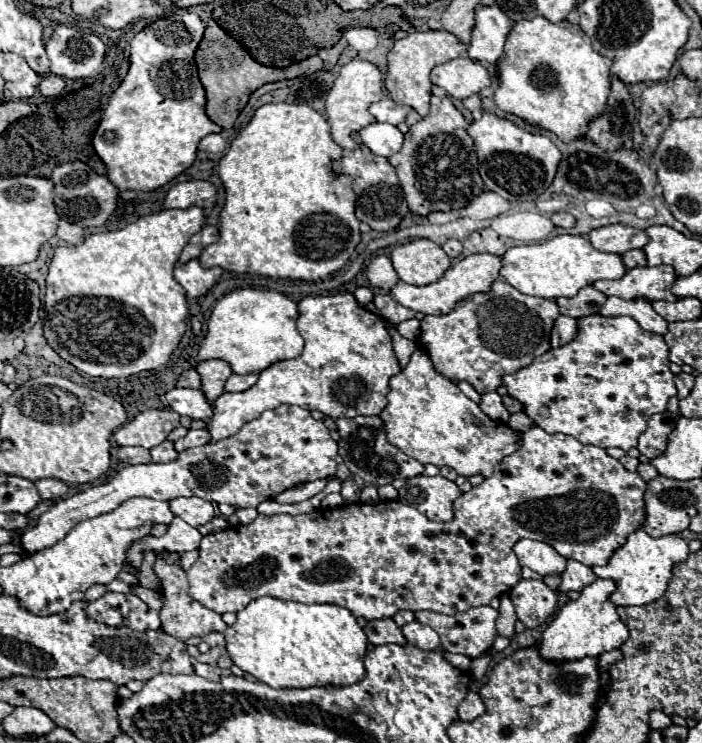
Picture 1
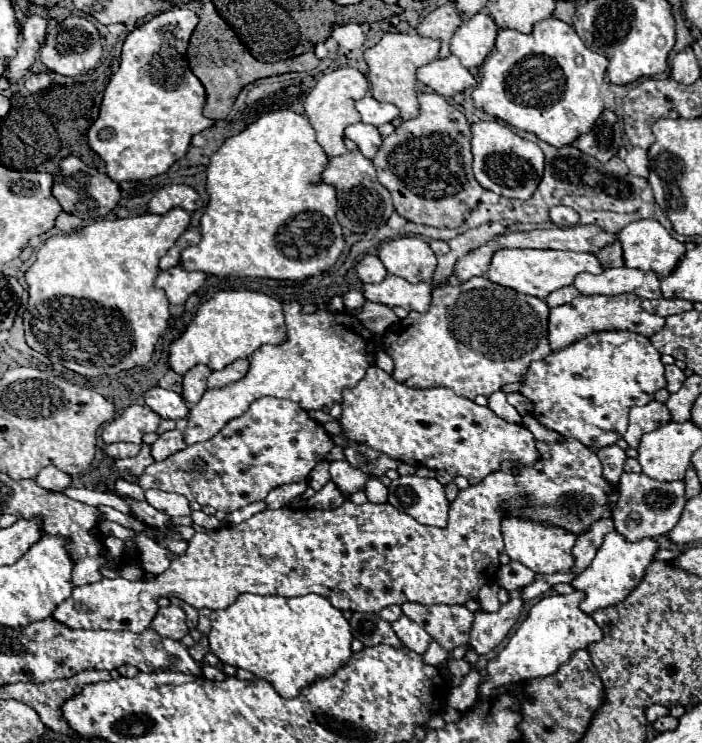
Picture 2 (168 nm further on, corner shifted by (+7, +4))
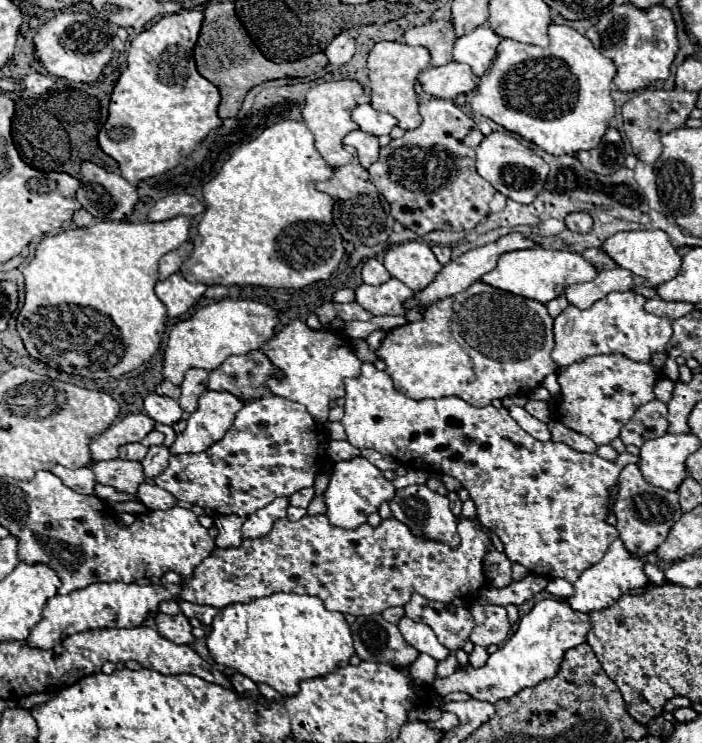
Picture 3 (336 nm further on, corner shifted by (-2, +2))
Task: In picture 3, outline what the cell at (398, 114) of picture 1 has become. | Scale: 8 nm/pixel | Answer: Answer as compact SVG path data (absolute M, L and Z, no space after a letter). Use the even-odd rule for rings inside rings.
M359 104L353 112L351 118L355 120L355 124L359 126L359 130L373 134L373 136L381 136L381 134L389 134L391 128L397 124L397 120L385 112L377 112L371 108L371 104Z

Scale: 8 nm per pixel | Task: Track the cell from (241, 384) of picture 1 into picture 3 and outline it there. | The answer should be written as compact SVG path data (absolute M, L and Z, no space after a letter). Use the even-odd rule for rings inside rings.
M251 350L249 354L229 356L219 368L211 370L207 390L231 392L239 400L251 402L273 396L267 388L267 380L271 378L283 378L283 372L261 350Z

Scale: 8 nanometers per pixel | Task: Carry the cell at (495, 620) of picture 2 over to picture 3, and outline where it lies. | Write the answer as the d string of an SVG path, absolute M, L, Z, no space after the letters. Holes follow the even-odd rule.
M471 606L471 616L475 620L475 626L471 630L469 640L473 644L479 646L489 646L489 644L497 644L501 646L507 640L509 634L509 620L507 620L507 612L503 606Z

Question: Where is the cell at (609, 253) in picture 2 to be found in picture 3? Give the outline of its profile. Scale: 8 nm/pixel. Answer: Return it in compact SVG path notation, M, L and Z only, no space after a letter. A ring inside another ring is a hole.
M599 248L583 250L581 256L583 256L587 262L591 262L597 270L609 270L609 268L615 268L615 266L617 266L617 264L615 264L603 250L599 250Z

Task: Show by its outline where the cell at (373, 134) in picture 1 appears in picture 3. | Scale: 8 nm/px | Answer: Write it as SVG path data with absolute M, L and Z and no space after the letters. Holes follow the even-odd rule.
M355 130L343 138L343 144L353 146L357 150L357 158L363 168L369 168L379 158L379 142L375 136Z

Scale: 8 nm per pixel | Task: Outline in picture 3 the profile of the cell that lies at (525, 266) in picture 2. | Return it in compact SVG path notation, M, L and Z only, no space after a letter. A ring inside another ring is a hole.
M525 248L525 250L511 250L499 256L497 266L481 276L481 282L517 294L531 300L537 300L541 304L547 304L549 300L561 296L567 286L575 282L589 282L597 276L597 270L583 260L577 252L565 252L565 250L545 250L545 248Z

